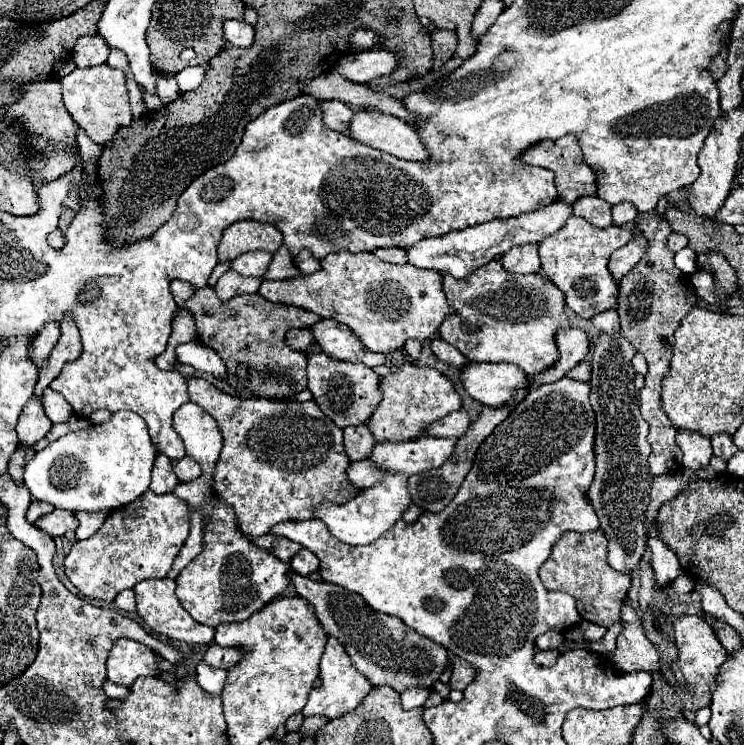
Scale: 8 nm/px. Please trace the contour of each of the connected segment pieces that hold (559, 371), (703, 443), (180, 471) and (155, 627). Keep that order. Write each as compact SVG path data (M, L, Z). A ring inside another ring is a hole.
M567 328L567 330L557 330L555 332L555 344L559 350L559 360L545 372L535 374L529 378L529 386L537 388L545 382L555 382L563 378L573 366L577 366L581 360L587 358L589 354L589 338L583 330L577 328Z
M677 432L677 444L683 452L685 468L701 470L701 468L709 466L713 450L711 450L711 442L707 438L699 438L699 434L679 434Z
M183 456L181 460L173 462L173 472L177 474L179 482L191 482L201 476L201 466L191 456Z
M159 578L159 580L139 582L139 586L135 586L135 598L137 598L137 612L139 612L139 616L147 622L147 626L153 632L189 644L209 644L213 640L215 630L195 622L189 616L189 612L185 612L183 606L179 604L179 600L175 596L175 580Z

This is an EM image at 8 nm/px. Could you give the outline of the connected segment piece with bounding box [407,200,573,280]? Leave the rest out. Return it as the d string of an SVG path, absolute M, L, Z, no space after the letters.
M557 200L553 204L547 204L535 212L527 212L527 214L519 214L515 218L505 218L505 220L491 220L485 224L477 224L477 226L469 226L465 230L457 230L457 232L449 232L445 236L439 238L427 238L417 242L411 250L407 250L407 258L409 264L417 266L417 268L429 268L429 270L437 270L441 274L451 274L455 280L463 280L467 278L473 270L477 270L479 266L491 262L493 258L501 256L503 252L507 252L513 246L521 246L521 244L531 244L531 242L541 242L545 236L555 234L559 228L565 226L567 218L573 214L573 206Z

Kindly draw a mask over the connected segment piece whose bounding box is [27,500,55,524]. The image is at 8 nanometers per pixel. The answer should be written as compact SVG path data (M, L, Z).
M35 500L35 502L31 502L31 506L29 506L29 510L27 510L27 520L29 520L31 524L35 524L37 518L41 518L41 516L53 512L53 510L55 510L55 506L51 506L51 504L47 504L47 502Z

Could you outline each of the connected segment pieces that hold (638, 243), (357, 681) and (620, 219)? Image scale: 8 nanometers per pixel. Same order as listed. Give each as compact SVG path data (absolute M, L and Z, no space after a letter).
M635 236L627 246L615 250L615 254L611 254L609 258L609 272L613 280L619 284L621 278L635 266L635 262L639 262L641 256L643 256L643 240L639 236Z
M329 636L327 644L325 644L325 652L321 656L321 674L319 674L319 678L321 678L323 684L321 684L319 690L313 690L309 694L309 702L303 708L305 716L325 716L329 720L339 718L339 716L351 712L365 698L365 694L369 692L369 680L363 678L363 674L353 666L351 658L347 656L343 646L333 636Z
M621 202L621 204L613 206L613 222L615 222L617 226L621 226L621 224L625 224L625 222L633 222L635 216L637 216L637 210L635 210L635 206L631 206L629 202Z

